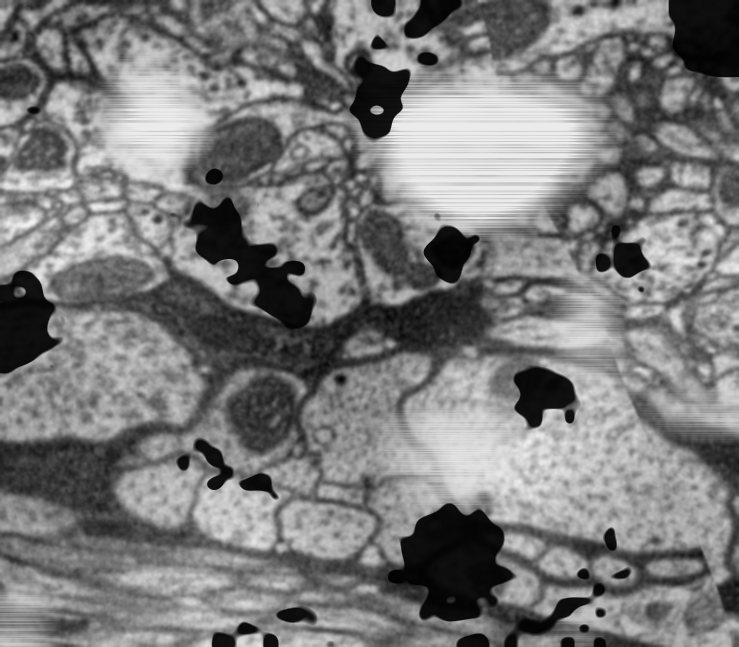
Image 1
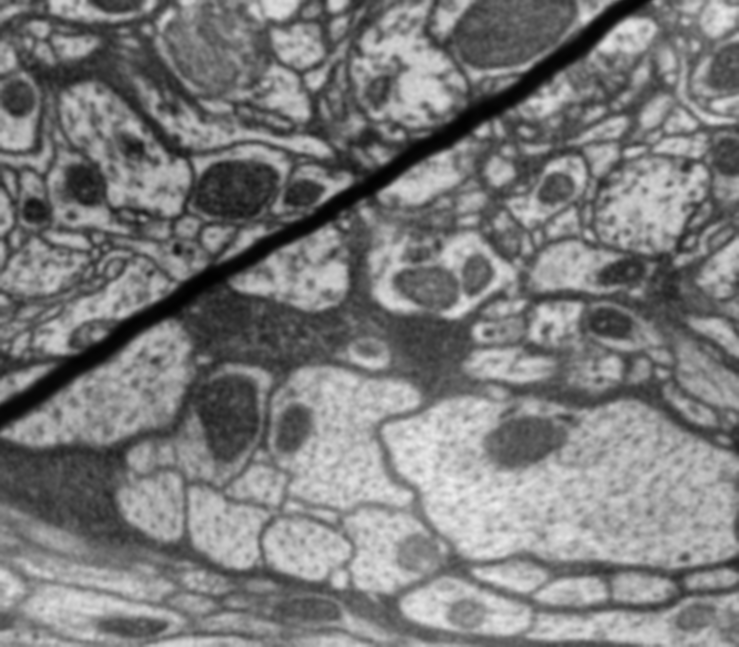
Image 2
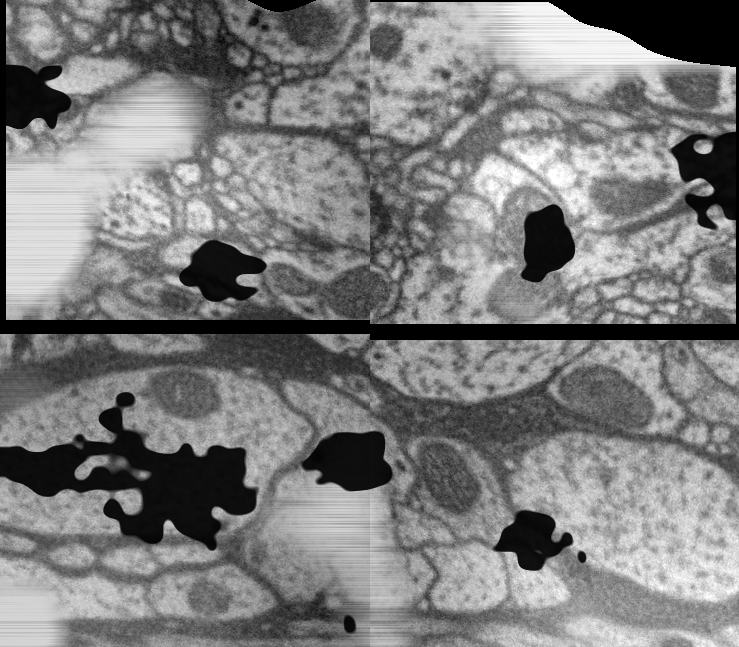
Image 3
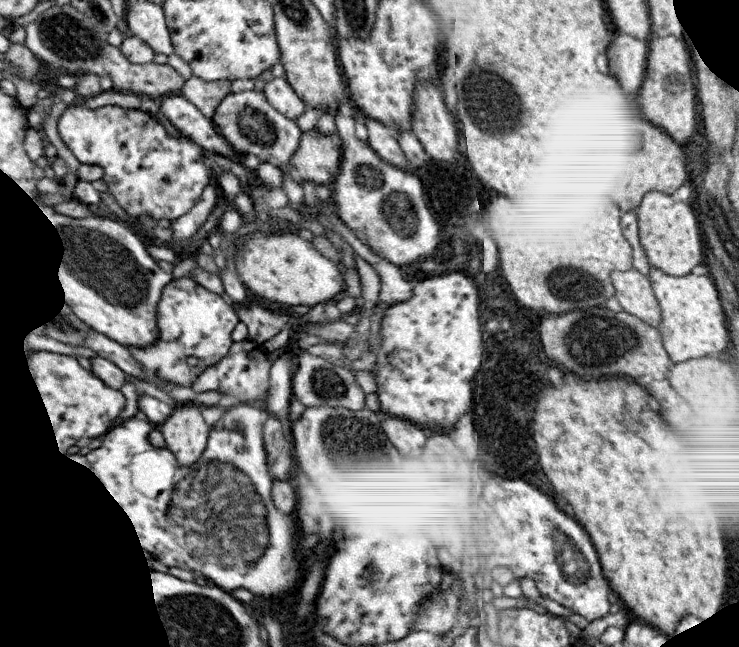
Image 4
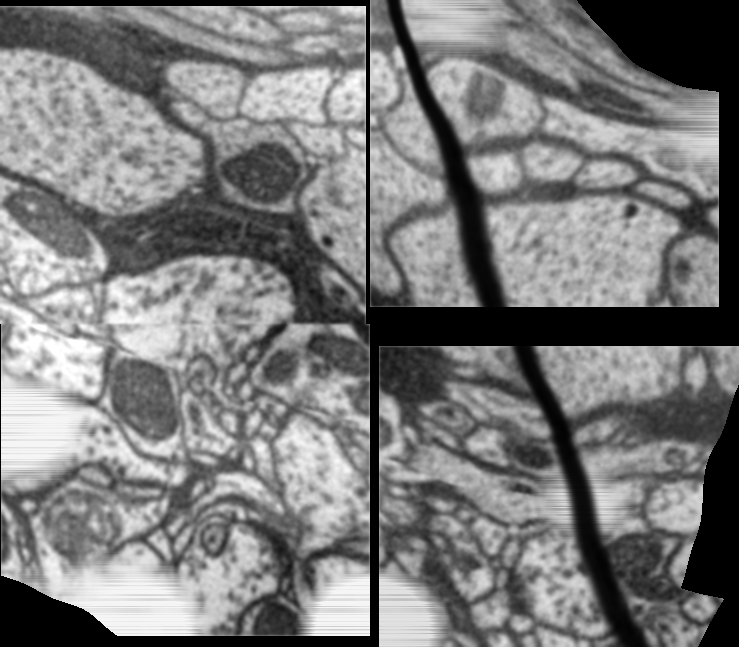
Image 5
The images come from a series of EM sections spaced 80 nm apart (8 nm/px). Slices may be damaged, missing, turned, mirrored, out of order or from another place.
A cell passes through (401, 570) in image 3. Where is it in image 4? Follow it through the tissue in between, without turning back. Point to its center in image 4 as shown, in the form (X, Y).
(668, 231)

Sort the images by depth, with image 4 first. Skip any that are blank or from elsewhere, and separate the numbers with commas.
4, 2, 5, 1, 3

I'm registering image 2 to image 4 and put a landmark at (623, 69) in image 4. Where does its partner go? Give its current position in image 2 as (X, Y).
(505, 575)

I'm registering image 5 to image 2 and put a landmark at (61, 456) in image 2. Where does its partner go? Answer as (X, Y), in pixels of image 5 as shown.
(108, 67)

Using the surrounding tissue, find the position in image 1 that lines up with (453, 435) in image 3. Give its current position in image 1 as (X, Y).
(260, 357)

